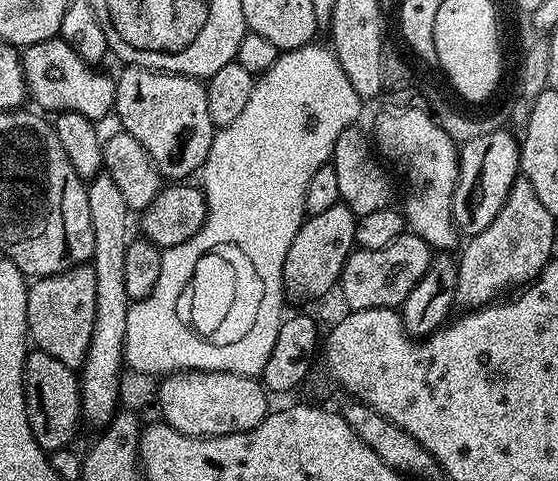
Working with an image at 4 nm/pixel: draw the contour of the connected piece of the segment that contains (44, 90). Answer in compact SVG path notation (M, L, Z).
M60 36L48 38L34 46L24 47L21 67L25 73L28 97L42 106L40 109L64 112L74 110L87 116L94 124L114 113L117 104L117 84L112 77L97 74Z

